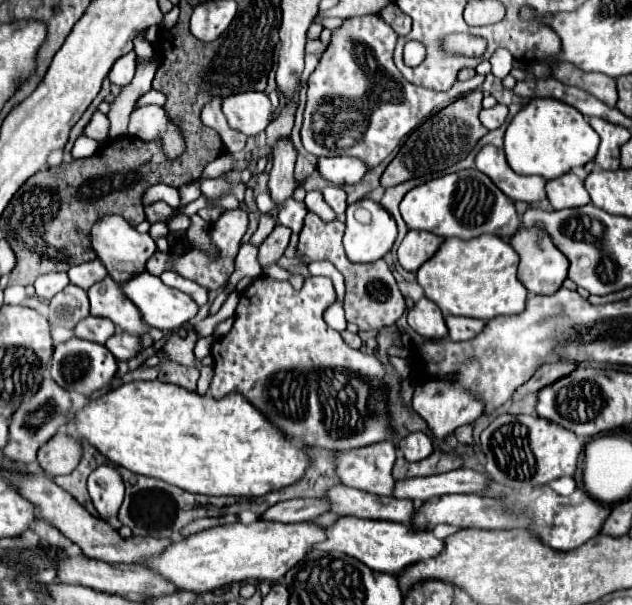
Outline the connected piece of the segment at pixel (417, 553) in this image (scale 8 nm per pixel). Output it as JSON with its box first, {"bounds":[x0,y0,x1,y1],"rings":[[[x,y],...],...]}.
{"bounds":[314,516,444,574],"rings":[[[354,516],[340,518],[334,526],[326,528],[326,540],[314,548],[324,552],[342,552],[358,558],[368,568],[388,574],[400,574],[404,568],[438,556],[444,550],[444,542],[434,536],[432,530],[416,530],[410,524],[396,524],[386,520],[362,520]]]}

